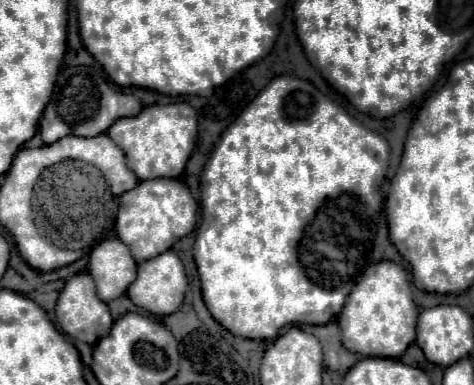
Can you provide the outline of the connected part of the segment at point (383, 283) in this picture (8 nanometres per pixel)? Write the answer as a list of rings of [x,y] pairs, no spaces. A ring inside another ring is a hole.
[[[377,262],[367,268],[359,284],[355,284],[343,312],[339,314],[343,346],[361,356],[399,358],[415,340],[417,316],[419,310],[413,302],[407,272],[395,262]]]

